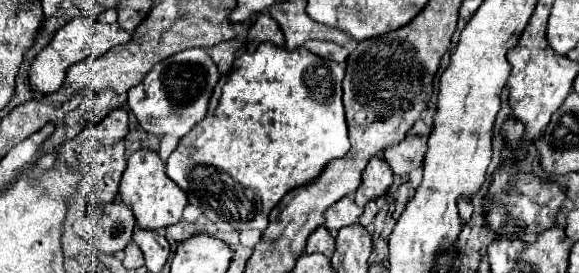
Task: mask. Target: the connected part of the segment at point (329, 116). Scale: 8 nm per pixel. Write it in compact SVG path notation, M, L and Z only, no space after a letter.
M263 43L253 55L237 57L229 73L219 79L207 117L179 141L179 147L167 159L167 175L187 193L189 203L199 207L213 223L229 223L237 231L263 231L271 209L287 191L313 181L327 161L349 151L341 103L343 77L345 69L339 63L313 55L305 47L287 51L285 47Z

